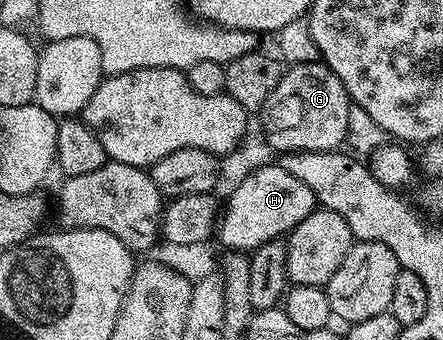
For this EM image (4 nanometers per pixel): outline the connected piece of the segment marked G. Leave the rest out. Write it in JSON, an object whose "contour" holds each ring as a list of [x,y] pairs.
{"contour":[[[294,64],[281,75],[278,86],[274,86],[274,94],[266,98],[260,109],[258,119],[264,127],[265,142],[276,154],[331,152],[348,139],[347,119],[351,105],[346,88],[327,64]]]}

